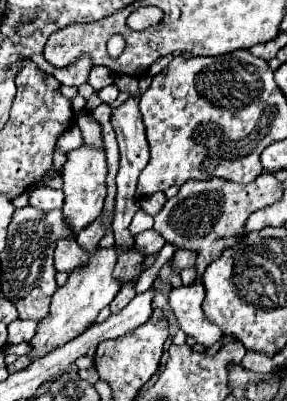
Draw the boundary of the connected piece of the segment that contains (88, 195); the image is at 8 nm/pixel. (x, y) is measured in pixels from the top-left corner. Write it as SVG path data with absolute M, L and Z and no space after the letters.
M81 146L77 150L71 150L67 154L67 162L63 164L63 192L65 192L65 204L63 204L63 220L67 220L67 226L77 236L79 230L95 222L95 218L101 216L103 200L105 200L105 176L107 176L107 162L105 162L105 150L93 148L93 146Z

